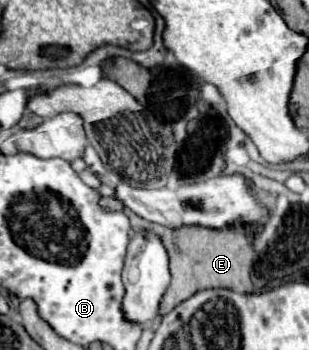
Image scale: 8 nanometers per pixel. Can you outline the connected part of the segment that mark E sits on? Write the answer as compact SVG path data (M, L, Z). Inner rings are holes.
M132 211L124 213L130 217L132 229L142 231L142 229L152 229L154 233L160 235L164 247L168 249L170 255L170 273L172 273L172 283L168 285L168 291L164 293L160 301L160 315L168 315L178 303L186 301L198 291L204 289L214 289L214 287L224 287L232 289L238 293L252 293L254 285L250 281L250 267L252 267L252 255L254 247L242 231L206 231L202 227L182 227L182 231L170 231L166 227L158 227L156 223L146 223L146 219L134 215Z

